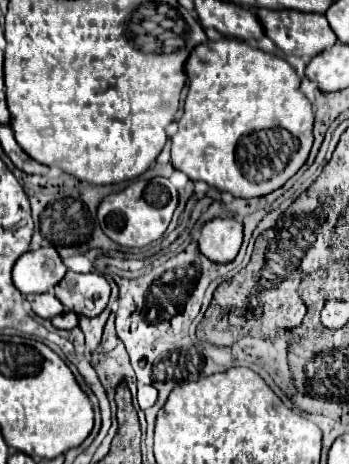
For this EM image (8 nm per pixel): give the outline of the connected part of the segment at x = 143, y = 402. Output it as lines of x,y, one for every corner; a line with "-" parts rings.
138,385
138,405
140,409
148,409
156,403
156,397
158,397
158,391
150,385

